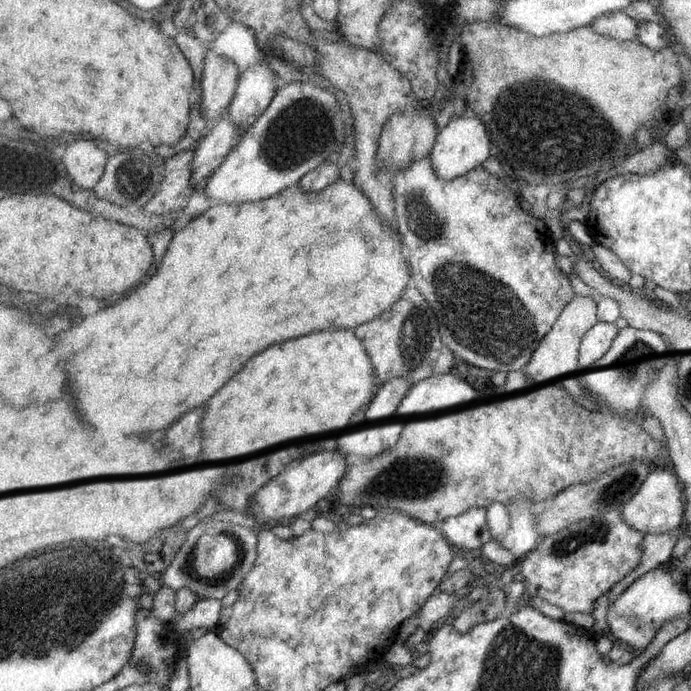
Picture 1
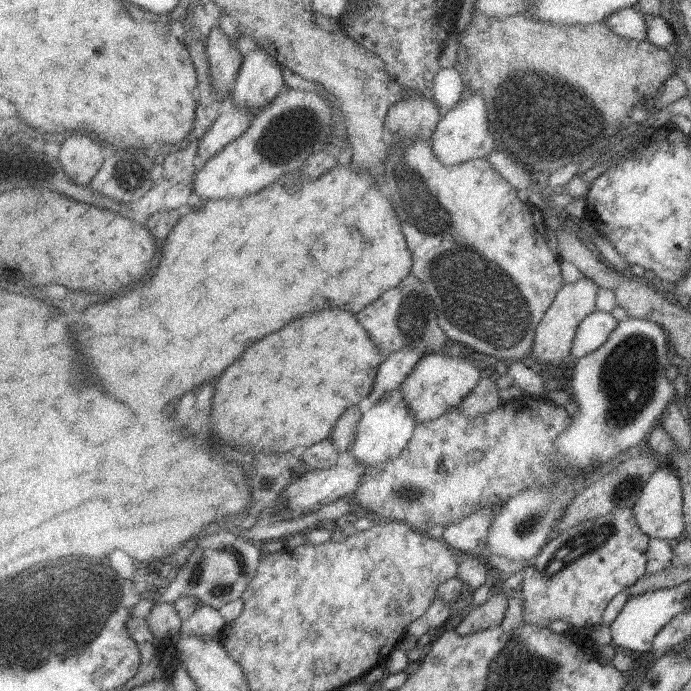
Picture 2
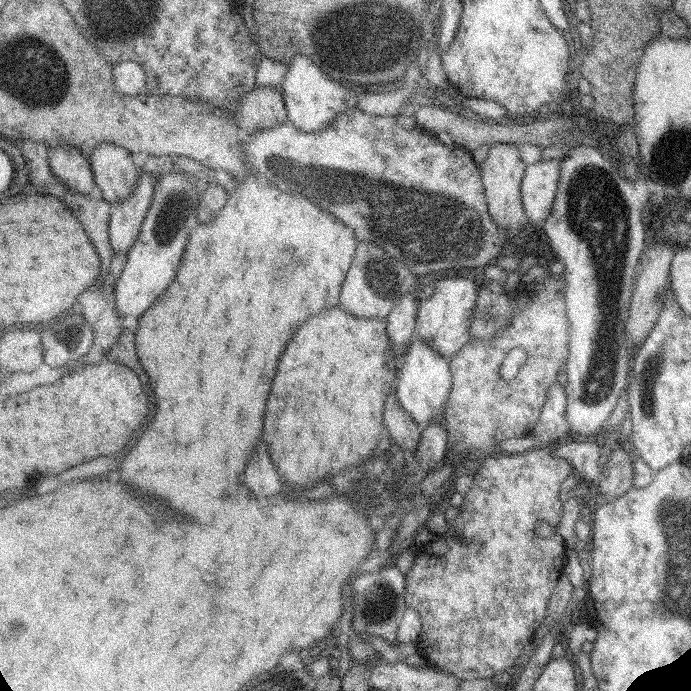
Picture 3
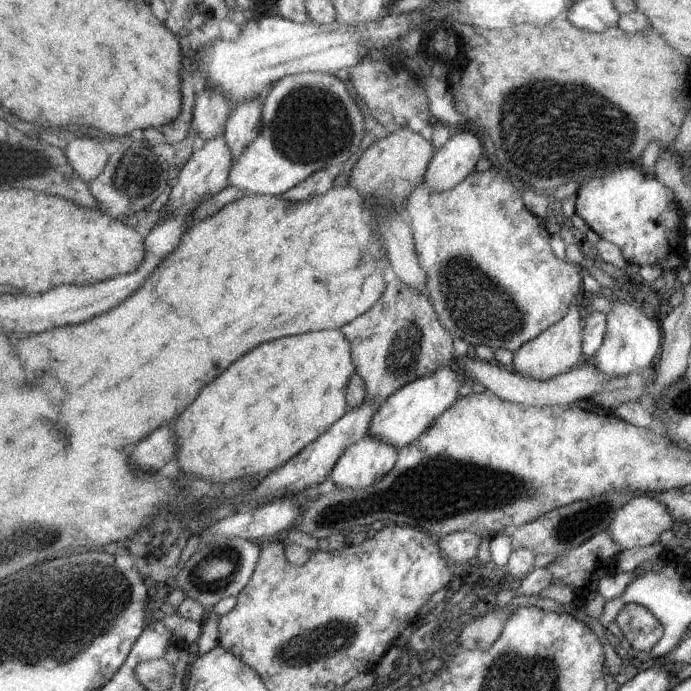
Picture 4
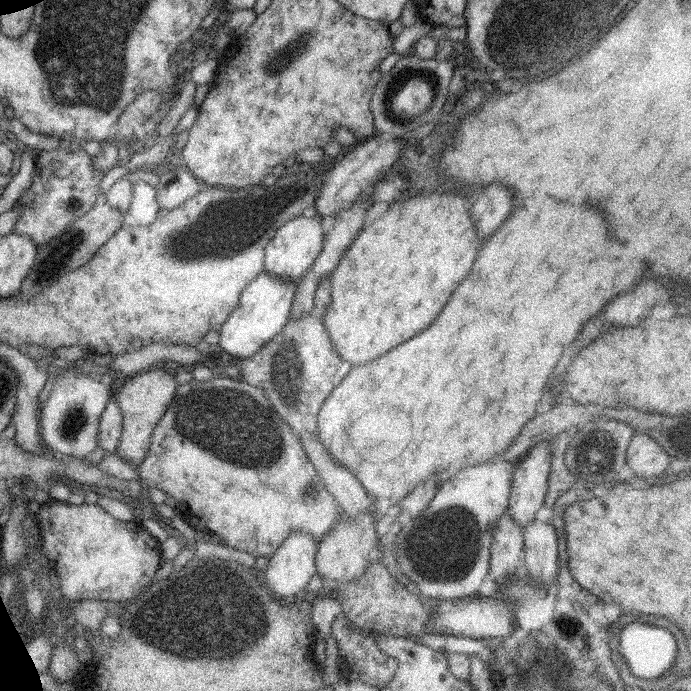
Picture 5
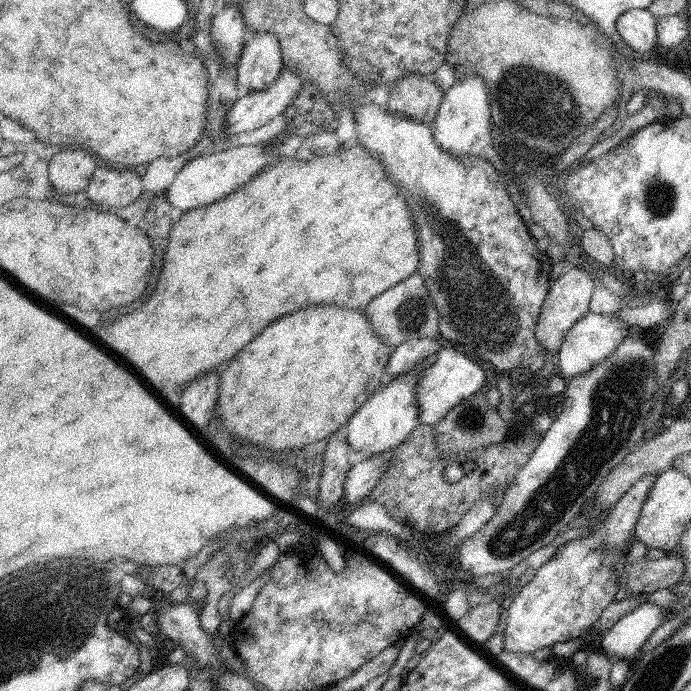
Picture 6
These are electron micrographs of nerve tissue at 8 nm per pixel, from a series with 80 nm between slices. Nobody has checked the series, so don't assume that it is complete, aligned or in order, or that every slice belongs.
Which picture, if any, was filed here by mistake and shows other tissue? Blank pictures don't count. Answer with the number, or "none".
none

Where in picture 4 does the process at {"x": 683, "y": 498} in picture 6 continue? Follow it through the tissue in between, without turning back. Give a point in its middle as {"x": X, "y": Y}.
{"x": 641, "y": 522}

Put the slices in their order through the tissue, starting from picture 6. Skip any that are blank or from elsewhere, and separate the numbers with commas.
6, 3, 2, 1, 5, 4

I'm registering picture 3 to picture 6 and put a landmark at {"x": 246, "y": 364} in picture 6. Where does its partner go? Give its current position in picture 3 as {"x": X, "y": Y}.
{"x": 277, "y": 403}

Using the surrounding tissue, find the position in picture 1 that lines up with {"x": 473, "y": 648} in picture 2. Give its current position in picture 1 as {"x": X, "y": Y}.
{"x": 472, "y": 640}

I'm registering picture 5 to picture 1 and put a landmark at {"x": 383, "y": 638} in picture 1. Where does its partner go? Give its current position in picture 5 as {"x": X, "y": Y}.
{"x": 227, "y": 68}

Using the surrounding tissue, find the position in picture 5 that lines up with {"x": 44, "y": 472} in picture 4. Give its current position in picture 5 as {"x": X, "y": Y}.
{"x": 602, "y": 142}

